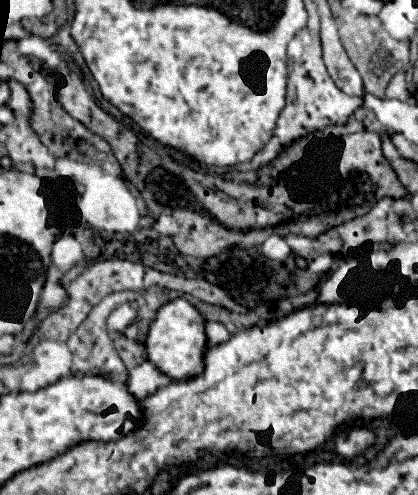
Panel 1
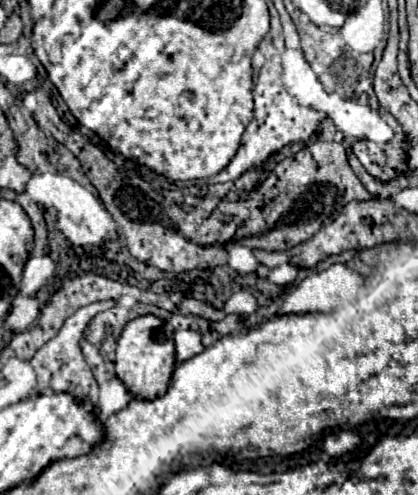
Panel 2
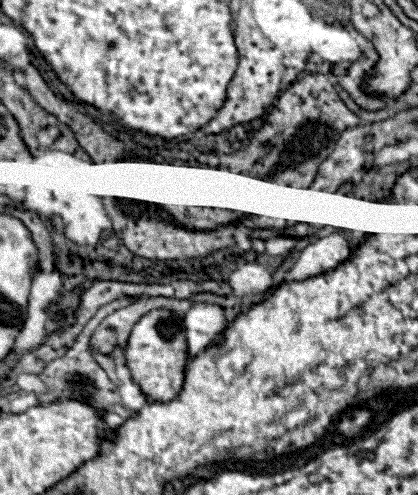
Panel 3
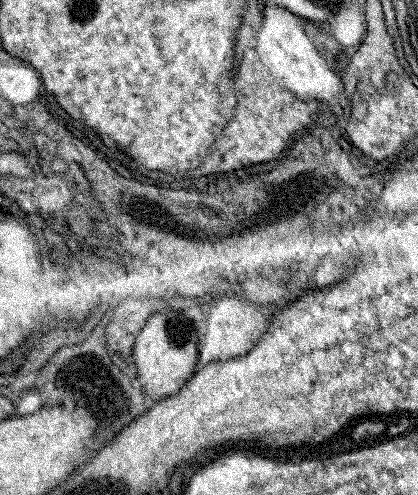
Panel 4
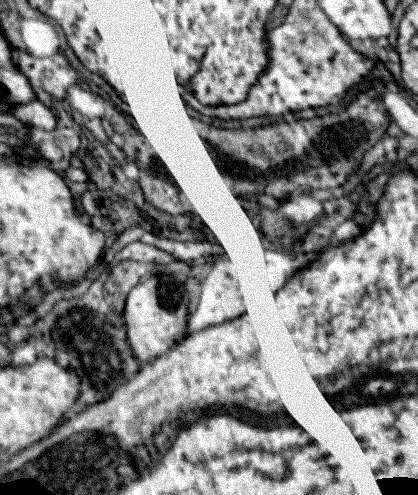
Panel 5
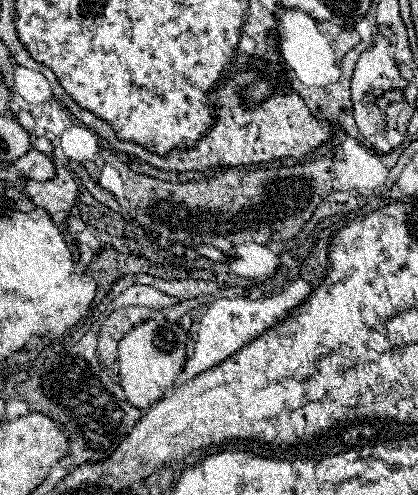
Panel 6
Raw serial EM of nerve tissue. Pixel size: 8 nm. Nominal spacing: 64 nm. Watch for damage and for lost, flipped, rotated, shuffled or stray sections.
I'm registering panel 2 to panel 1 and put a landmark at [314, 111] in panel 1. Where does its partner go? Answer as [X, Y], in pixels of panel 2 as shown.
[279, 122]

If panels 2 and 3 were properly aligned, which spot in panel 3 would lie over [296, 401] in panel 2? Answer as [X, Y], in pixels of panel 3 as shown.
[303, 387]

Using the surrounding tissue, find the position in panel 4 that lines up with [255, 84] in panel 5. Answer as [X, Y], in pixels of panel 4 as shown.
[207, 139]

